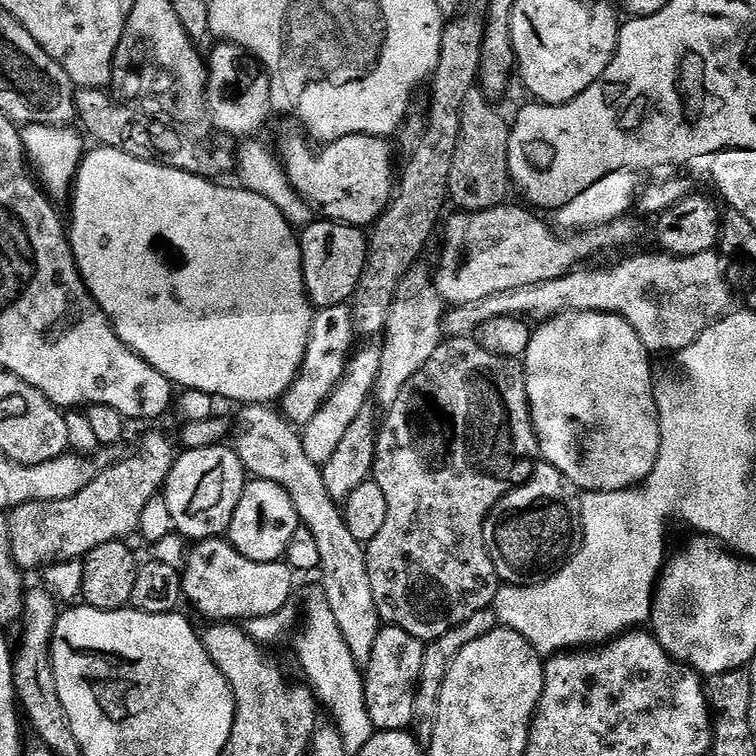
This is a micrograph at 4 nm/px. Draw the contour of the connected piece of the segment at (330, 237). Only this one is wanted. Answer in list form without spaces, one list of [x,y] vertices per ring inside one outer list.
[[[327,218],[313,222],[299,233],[300,257],[304,271],[304,288],[313,309],[338,308],[347,305],[356,293],[358,282],[368,264],[370,240],[363,227],[342,224]]]

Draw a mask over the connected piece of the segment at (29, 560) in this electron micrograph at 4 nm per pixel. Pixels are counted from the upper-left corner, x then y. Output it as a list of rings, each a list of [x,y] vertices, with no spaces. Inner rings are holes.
[[[148,432],[140,440],[133,456],[113,468],[97,471],[94,482],[74,498],[58,502],[26,502],[11,509],[10,542],[12,557],[22,570],[47,570],[53,564],[76,562],[90,550],[115,540],[127,541],[140,531],[146,504],[163,489],[178,455],[177,445],[160,432]]]

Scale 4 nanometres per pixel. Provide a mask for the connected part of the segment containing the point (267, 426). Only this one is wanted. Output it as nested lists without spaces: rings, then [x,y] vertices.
[[[249,404],[241,407],[241,436],[234,443],[234,451],[244,464],[249,477],[274,482],[290,494],[294,510],[300,515],[300,523],[318,542],[318,554],[324,572],[322,595],[338,622],[338,630],[349,642],[355,636],[374,638],[382,627],[378,606],[374,606],[374,590],[370,590],[368,557],[365,545],[359,544],[350,534],[344,521],[344,513],[326,490],[321,465],[310,462],[304,449],[301,433],[271,407]]]

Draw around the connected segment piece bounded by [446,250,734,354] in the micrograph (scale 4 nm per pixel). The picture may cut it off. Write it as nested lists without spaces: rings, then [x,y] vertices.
[[[716,250],[693,256],[655,255],[632,256],[613,268],[573,270],[567,276],[538,286],[526,286],[522,290],[482,298],[482,302],[453,307],[446,316],[447,335],[471,337],[486,322],[503,316],[543,322],[571,311],[608,312],[628,320],[649,353],[681,352],[708,327],[733,311],[732,288],[728,285],[729,261]]]

